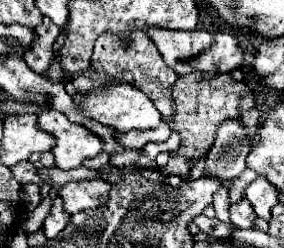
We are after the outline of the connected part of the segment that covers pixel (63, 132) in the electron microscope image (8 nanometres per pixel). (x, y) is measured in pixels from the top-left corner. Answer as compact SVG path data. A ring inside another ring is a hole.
M43 110L37 120L39 128L51 132L57 140L51 152L55 156L55 166L61 170L79 168L85 158L93 158L103 150L103 140L99 136L85 126L69 122L67 116L57 110Z

